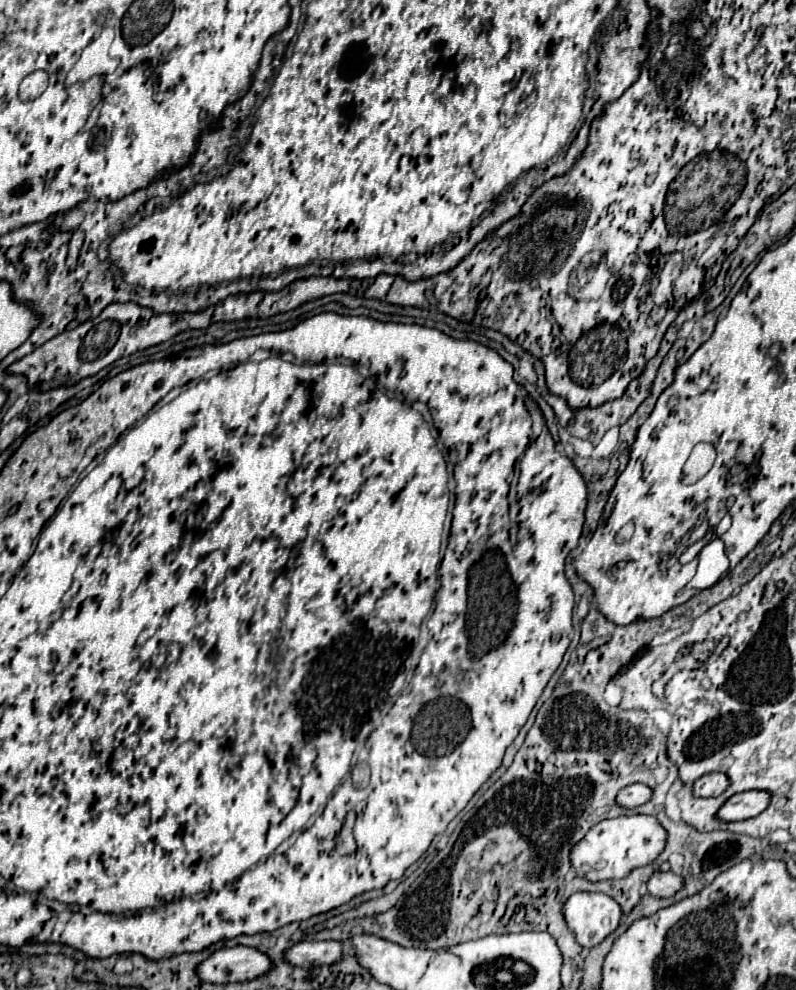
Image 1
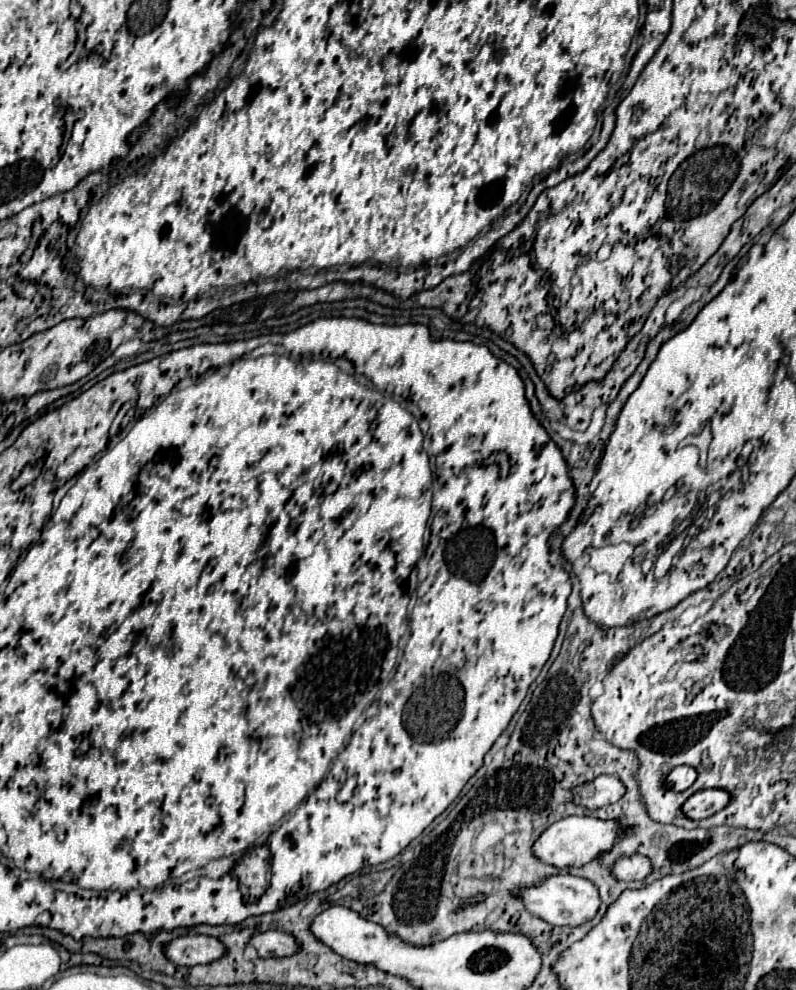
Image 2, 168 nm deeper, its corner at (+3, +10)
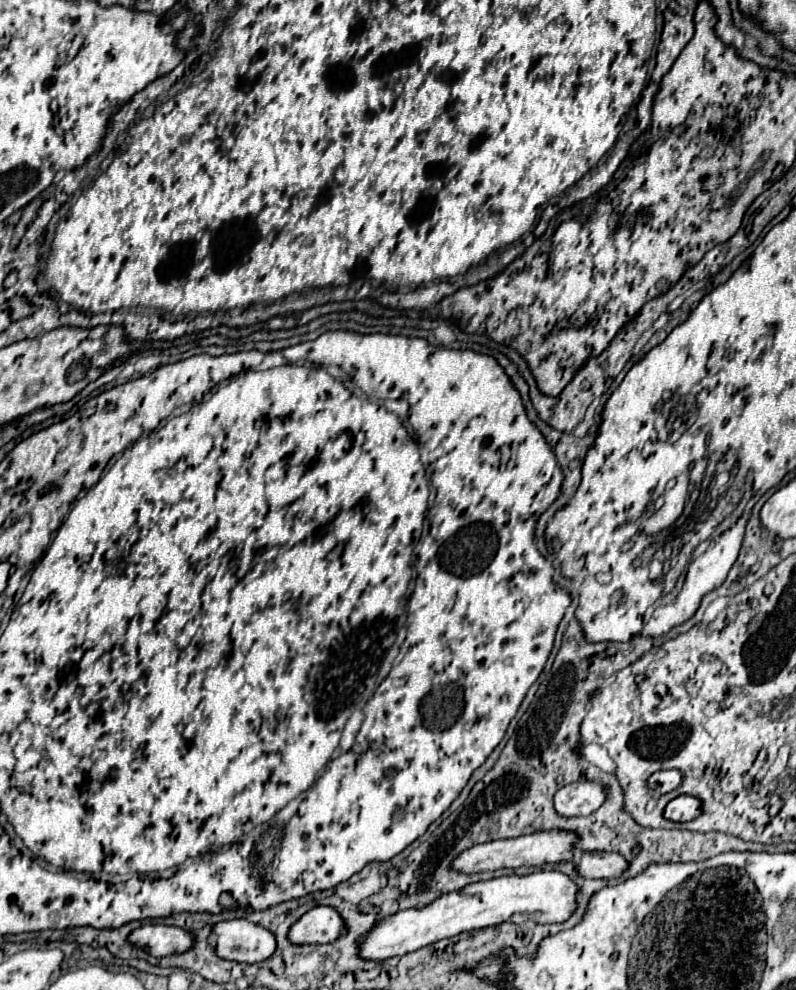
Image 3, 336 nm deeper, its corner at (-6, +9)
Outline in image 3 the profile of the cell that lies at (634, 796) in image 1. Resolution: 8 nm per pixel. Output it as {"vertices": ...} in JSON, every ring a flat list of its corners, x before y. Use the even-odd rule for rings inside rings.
{"vertices":[[577,781,561,787,555,797,553,797,553,807,557,815,589,815,593,813,599,805,603,805,605,793,603,785,595,781]]}

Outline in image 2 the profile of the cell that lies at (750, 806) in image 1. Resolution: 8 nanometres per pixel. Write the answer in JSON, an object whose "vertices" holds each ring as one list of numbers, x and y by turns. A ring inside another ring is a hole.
{"vertices":[[718,788,702,790,702,792,696,792,694,796,690,796,690,800,686,800,682,810,692,820,702,820,702,818,710,818,712,814,726,808,730,804,730,800,732,800,732,796,728,790,718,790]]}

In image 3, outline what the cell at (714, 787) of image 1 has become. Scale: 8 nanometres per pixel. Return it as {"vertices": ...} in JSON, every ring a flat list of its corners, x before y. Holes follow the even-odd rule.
{"vertices":[[671,769,671,771,655,771,649,781,647,781,647,787,657,791,657,793,669,793,673,791,681,781,681,773]]}

